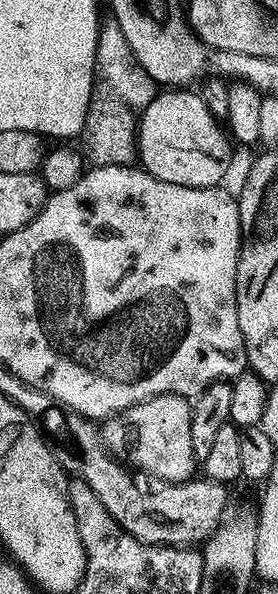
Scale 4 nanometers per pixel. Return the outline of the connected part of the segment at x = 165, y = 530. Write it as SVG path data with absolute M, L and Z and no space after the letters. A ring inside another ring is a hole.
M68 412L66 416L67 433L75 440L75 449L79 452L78 476L94 491L97 499L105 505L105 511L126 533L144 545L199 547L218 530L228 508L228 486L224 482L206 479L173 481L162 486L162 493L143 481L135 481L134 475L121 462L114 461L107 454L92 418L73 412Z

